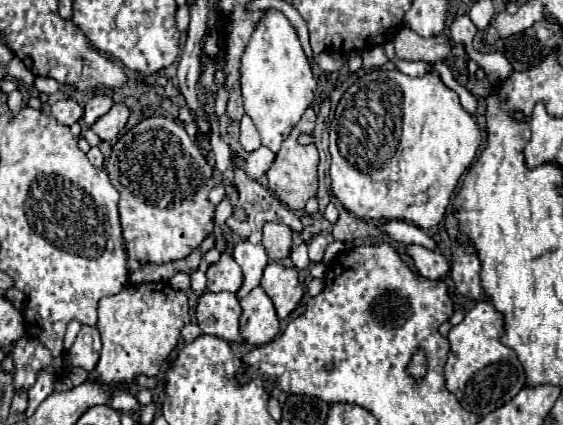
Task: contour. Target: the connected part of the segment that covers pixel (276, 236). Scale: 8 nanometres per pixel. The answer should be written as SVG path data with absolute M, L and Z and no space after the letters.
M266 223L264 225L264 239L262 245L272 261L282 261L290 255L292 245L292 231L288 225L282 223Z

